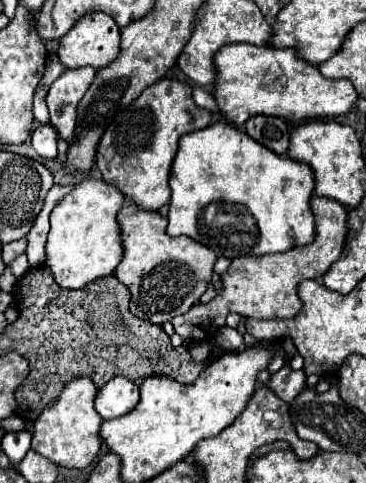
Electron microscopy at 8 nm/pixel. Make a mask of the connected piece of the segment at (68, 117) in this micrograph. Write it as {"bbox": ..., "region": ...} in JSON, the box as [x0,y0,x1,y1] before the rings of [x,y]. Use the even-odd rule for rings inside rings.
{"bbox":[48,68,98,144],"region":[[[78,68],[78,70],[64,70],[60,78],[48,90],[48,110],[50,110],[50,124],[58,128],[60,138],[68,144],[76,140],[76,110],[78,104],[88,92],[92,80],[96,78],[98,68]]]}

